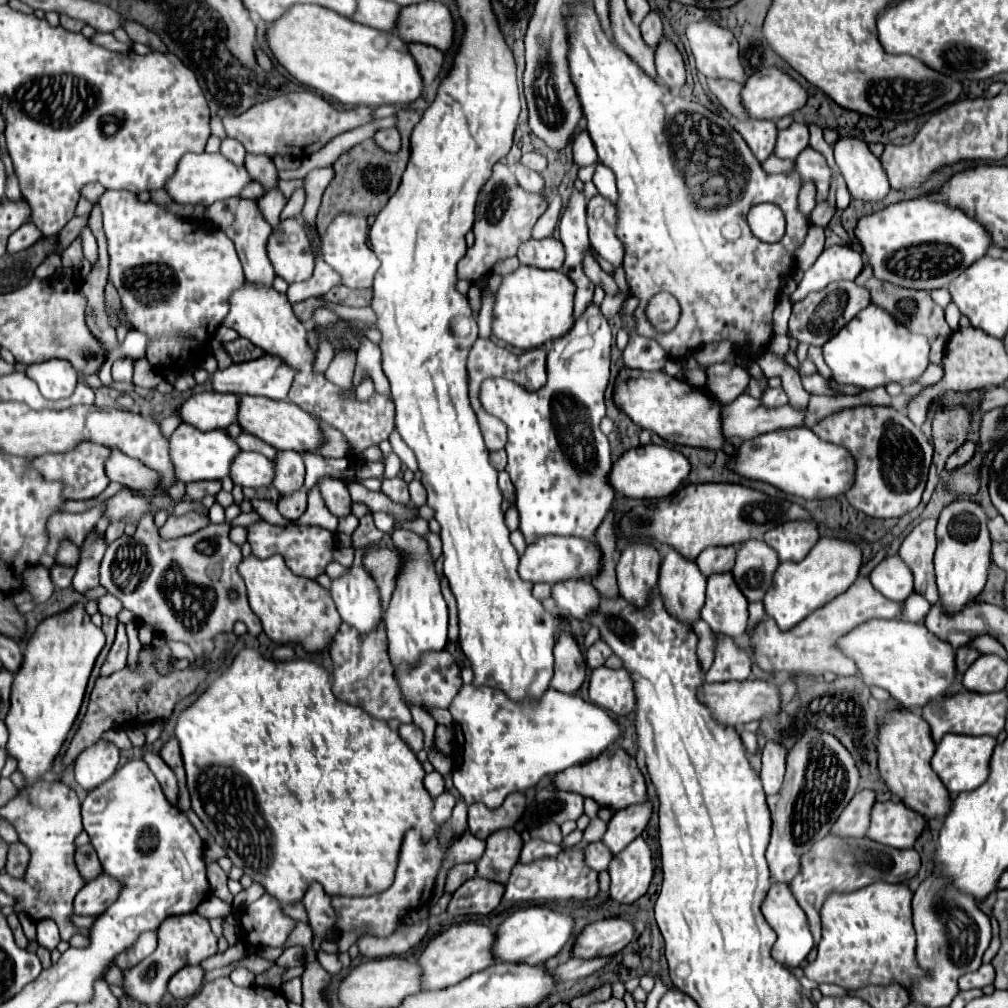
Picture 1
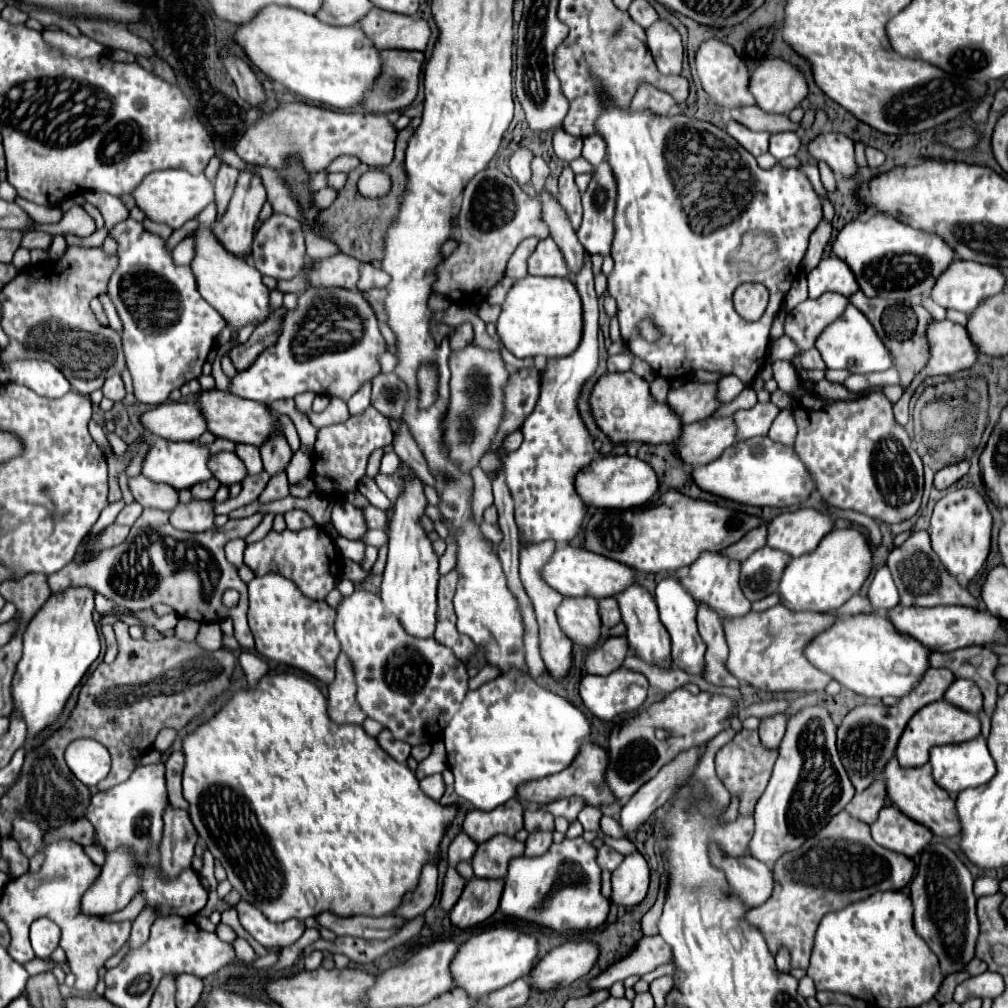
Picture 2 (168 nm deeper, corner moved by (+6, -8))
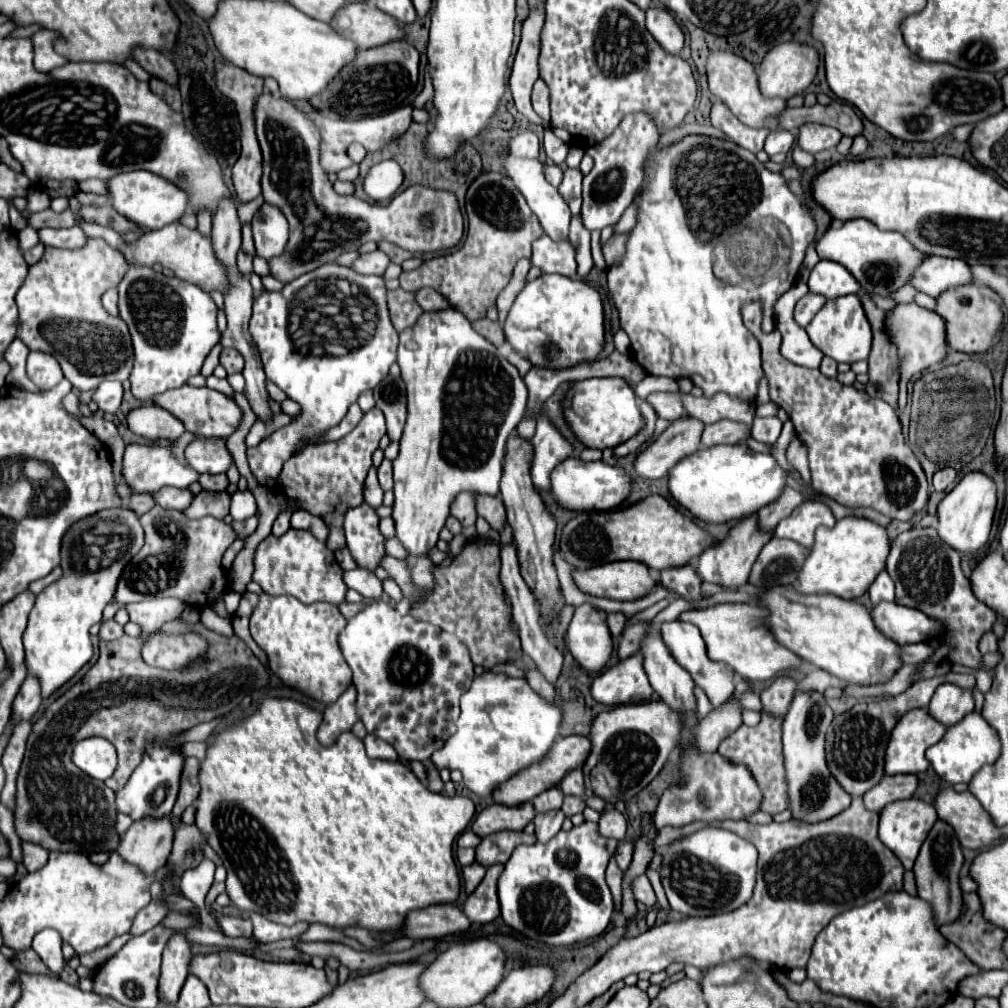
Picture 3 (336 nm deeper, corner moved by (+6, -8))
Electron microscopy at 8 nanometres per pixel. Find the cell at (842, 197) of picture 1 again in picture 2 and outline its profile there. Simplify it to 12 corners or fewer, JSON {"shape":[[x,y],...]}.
{"shape":[[818,162],[826,190],[836,188],[836,180],[826,162]]}

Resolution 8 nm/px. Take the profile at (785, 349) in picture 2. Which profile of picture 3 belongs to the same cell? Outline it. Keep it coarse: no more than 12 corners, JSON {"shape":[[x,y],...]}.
{"shape":[[804,280],[776,302],[780,354],[804,368],[818,368],[822,352],[796,326],[792,312],[808,294]]}

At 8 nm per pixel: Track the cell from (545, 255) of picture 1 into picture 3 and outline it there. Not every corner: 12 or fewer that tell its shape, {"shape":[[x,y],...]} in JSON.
{"shape":[[546,234],[532,244],[532,266],[544,274],[576,276],[570,242]]}

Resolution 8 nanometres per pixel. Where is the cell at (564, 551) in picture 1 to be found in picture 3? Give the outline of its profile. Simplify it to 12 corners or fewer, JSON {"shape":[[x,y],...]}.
{"shape":[[640,562],[572,568],[580,592],[636,600],[656,584]]}

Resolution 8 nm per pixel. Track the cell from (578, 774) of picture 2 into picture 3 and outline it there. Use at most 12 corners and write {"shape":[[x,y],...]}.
{"shape":[[586,736],[558,738],[540,766],[496,790],[494,802],[516,806],[558,786],[584,766]]}

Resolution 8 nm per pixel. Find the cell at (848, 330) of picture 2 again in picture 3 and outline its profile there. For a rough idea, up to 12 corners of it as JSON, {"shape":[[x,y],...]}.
{"shape":[[856,294],[828,300],[806,332],[824,356],[868,360],[872,332]]}

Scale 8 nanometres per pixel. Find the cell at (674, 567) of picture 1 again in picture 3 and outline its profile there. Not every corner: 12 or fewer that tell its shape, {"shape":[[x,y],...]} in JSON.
{"shape":[[660,626],[674,660],[688,670],[710,704],[734,694],[734,670],[706,656],[696,626]]}

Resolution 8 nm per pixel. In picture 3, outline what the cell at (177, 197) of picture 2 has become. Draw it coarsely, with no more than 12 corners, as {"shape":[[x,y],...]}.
{"shape":[[148,170],[108,180],[114,210],[150,230],[186,214],[188,194]]}

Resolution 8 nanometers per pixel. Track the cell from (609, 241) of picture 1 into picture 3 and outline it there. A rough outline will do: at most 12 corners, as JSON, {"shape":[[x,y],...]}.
{"shape":[[652,114],[622,118],[586,148],[582,224],[620,220],[642,182],[660,130]]}

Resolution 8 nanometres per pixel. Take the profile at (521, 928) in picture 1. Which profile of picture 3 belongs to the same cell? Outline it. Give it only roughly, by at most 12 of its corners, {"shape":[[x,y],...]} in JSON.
{"shape":[[488,938],[454,944],[424,972],[438,1006],[472,1006],[504,980]]}

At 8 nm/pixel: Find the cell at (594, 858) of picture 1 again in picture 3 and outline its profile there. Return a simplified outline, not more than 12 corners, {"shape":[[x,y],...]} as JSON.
{"shape":[[620,842],[614,858],[620,870],[632,862],[632,844]]}

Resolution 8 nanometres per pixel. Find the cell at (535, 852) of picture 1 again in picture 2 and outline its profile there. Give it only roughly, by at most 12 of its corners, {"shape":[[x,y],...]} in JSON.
{"shape":[[532,832],[526,856],[540,856],[552,844],[552,832]]}

